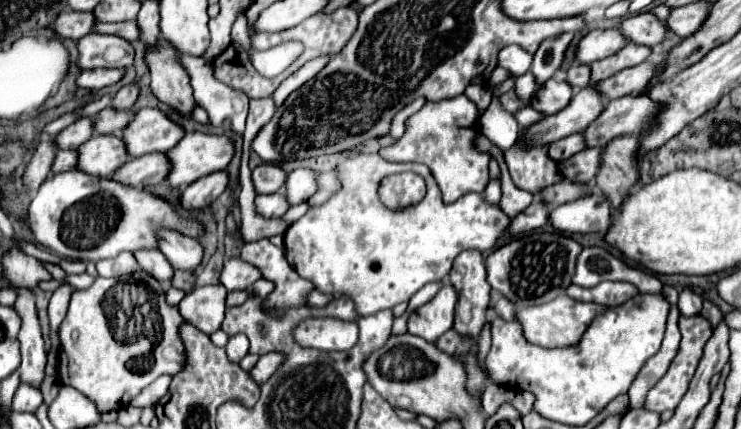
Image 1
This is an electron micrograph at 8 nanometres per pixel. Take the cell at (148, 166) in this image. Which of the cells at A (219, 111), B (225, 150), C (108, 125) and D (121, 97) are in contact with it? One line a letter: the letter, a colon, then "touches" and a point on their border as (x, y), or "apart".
A: apart
B: touches (168, 165)
C: apart
D: apart

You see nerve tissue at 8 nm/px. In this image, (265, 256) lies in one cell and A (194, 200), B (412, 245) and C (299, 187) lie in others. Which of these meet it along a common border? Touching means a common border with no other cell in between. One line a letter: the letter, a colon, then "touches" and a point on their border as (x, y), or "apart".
A: apart
B: touches (295, 270)
C: apart

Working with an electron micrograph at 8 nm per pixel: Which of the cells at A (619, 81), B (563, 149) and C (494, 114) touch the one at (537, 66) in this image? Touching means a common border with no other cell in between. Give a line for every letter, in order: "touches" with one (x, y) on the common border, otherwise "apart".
A: apart
B: apart
C: apart

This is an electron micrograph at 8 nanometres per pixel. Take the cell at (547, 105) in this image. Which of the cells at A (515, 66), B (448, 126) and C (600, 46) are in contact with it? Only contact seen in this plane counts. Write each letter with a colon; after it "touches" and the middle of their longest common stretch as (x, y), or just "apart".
A: apart
B: apart
C: apart

